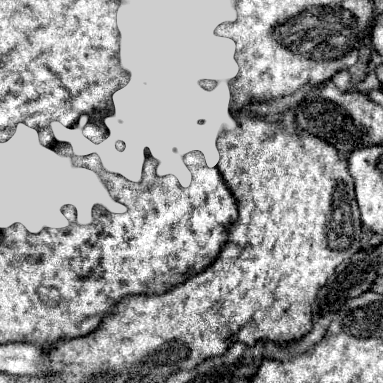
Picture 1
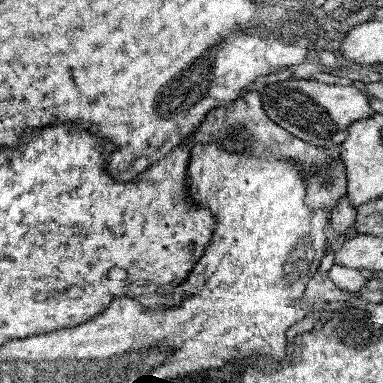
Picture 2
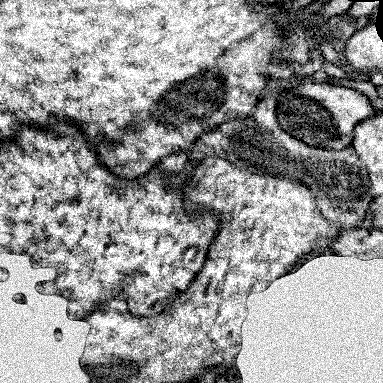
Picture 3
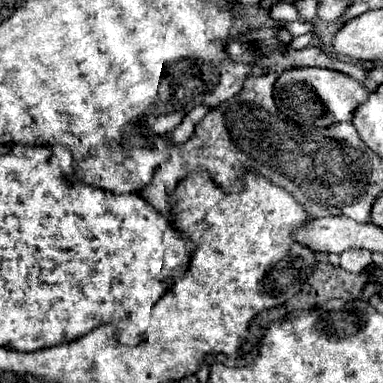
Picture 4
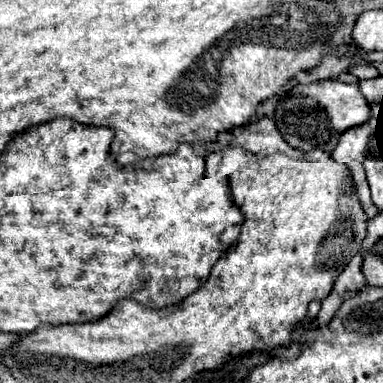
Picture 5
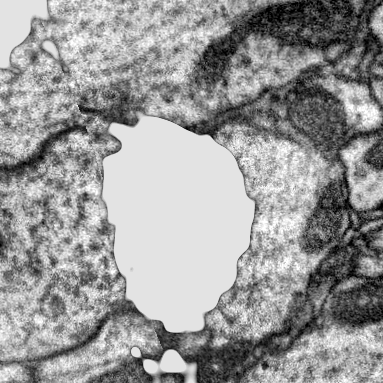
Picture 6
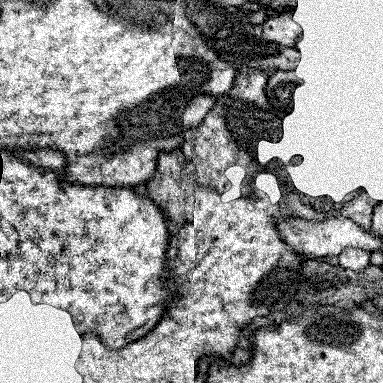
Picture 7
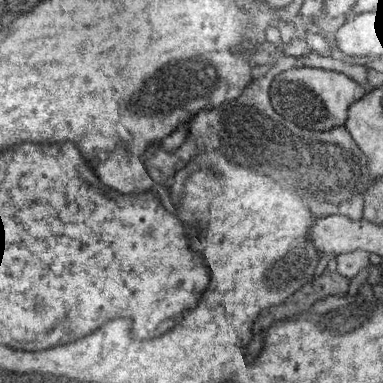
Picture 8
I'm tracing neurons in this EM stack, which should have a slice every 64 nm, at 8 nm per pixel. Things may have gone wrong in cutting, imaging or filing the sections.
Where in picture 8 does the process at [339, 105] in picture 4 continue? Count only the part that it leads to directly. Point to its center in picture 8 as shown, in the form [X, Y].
[317, 99]

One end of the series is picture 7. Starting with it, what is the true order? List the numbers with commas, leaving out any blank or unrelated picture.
7, 4, 8, 3, 2, 5, 6, 1

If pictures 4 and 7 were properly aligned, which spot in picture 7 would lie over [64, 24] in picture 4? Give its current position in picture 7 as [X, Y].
[57, 31]

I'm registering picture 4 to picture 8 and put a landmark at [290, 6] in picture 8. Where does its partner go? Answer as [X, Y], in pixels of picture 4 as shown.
[296, 6]

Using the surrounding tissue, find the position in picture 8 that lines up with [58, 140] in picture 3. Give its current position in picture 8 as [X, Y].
[63, 156]

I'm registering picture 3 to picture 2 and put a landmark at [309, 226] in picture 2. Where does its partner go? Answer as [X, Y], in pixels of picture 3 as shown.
[329, 224]

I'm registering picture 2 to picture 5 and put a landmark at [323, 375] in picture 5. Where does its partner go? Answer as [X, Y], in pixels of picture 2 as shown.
[319, 381]

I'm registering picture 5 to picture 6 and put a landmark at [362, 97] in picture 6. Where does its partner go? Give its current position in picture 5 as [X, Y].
[352, 100]

